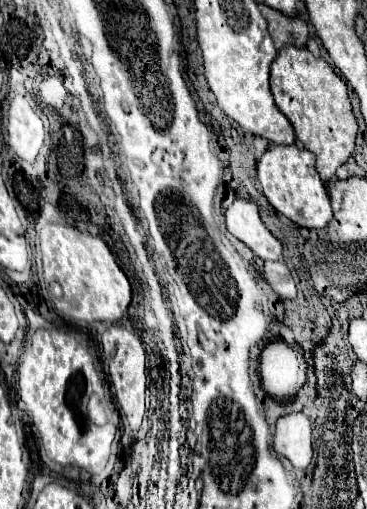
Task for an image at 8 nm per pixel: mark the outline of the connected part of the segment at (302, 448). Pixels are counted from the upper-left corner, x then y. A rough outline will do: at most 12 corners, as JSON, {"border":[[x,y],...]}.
{"border":[[305,414],[277,420],[273,448],[293,468],[309,466],[311,422]]}

